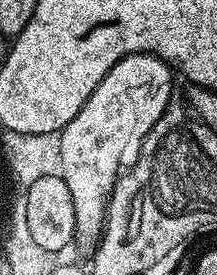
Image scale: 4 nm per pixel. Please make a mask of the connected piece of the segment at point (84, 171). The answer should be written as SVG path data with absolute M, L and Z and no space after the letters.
M128 55L114 65L105 75L99 86L92 91L91 97L60 131L61 143L58 145L59 174L65 179L75 209L75 247L81 251L93 251L101 239L101 230L105 227L105 210L109 207L109 198L113 195L113 186L117 183L117 174L124 163L136 164L141 152L141 142L149 136L151 129L158 123L159 117L173 98L171 83L172 70L156 55Z

